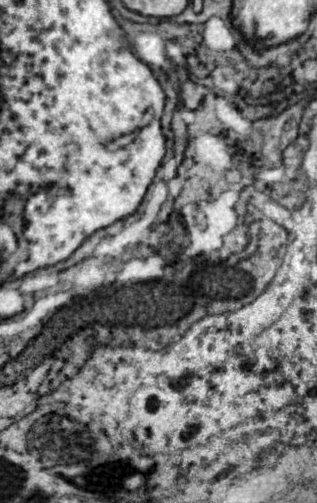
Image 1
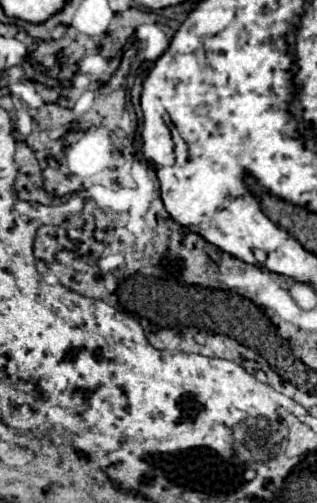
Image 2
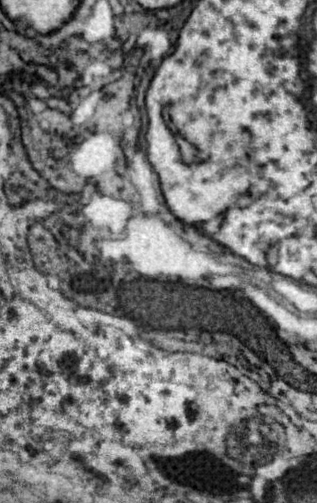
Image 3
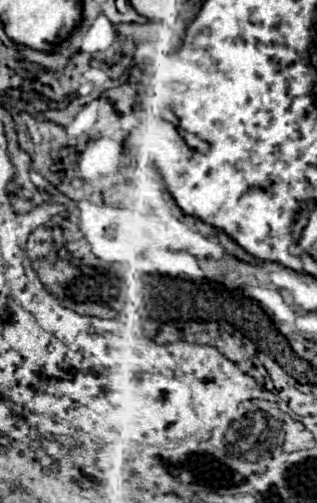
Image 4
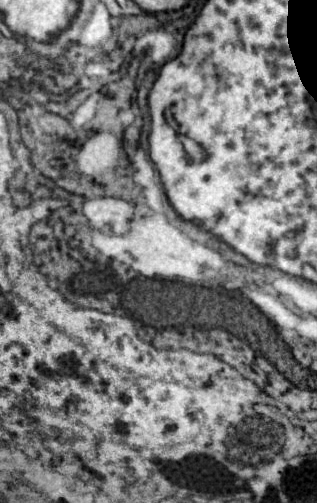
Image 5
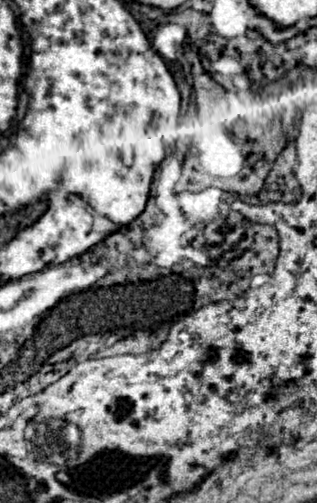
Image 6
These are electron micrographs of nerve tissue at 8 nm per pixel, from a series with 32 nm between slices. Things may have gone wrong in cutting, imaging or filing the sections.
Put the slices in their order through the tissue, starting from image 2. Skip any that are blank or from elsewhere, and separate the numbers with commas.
2, 6, 3, 5, 4, 1

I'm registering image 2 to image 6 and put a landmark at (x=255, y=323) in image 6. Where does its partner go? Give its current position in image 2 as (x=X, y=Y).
(x=55, y=322)

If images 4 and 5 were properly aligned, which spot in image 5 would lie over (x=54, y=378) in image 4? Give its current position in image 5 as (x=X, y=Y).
(x=55, y=373)

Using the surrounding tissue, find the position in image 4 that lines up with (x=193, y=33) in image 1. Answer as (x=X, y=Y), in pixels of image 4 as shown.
(x=125, y=34)

